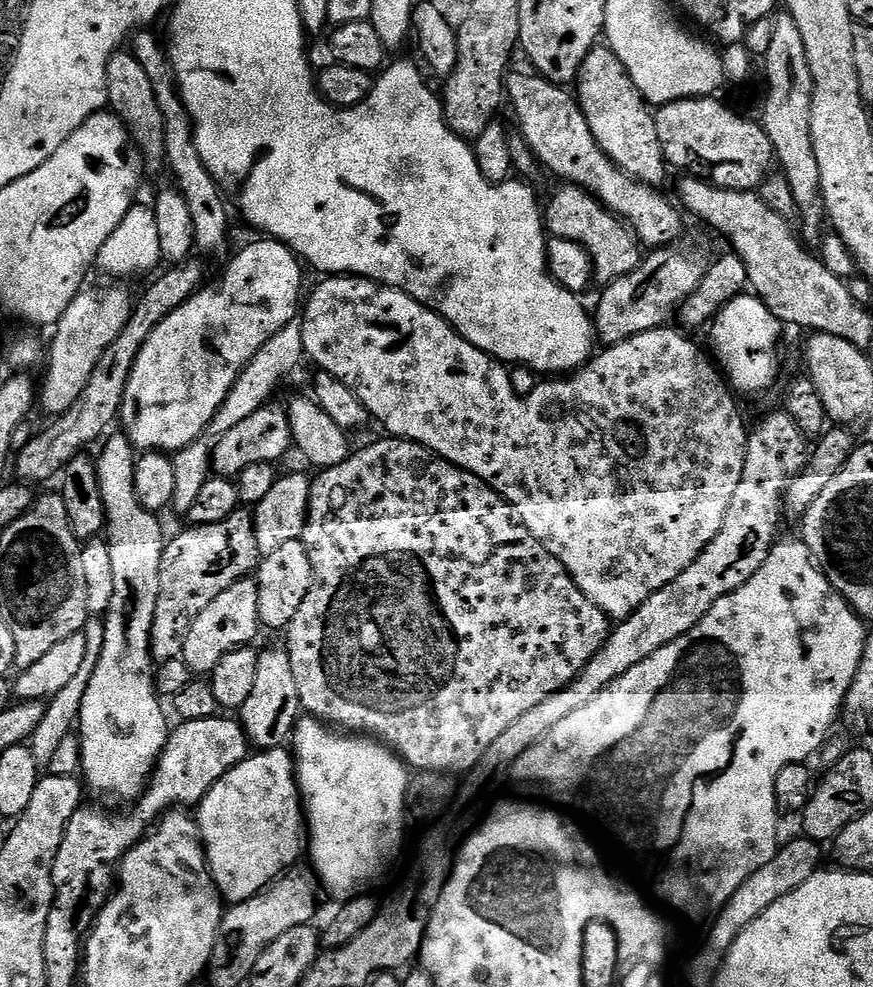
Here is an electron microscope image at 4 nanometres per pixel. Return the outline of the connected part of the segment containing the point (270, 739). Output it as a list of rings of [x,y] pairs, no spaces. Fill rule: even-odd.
[[[287,647],[263,649],[258,658],[258,671],[254,674],[254,690],[250,690],[246,702],[238,709],[244,733],[260,750],[287,745],[301,712],[298,682],[294,682],[294,669],[290,666]]]

